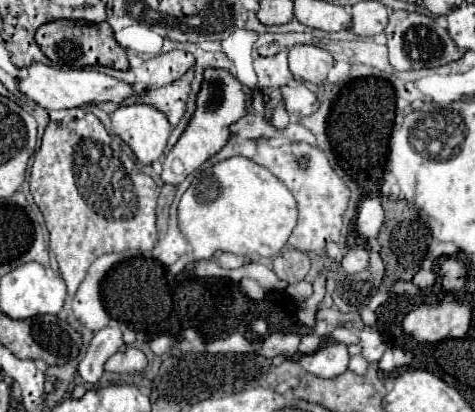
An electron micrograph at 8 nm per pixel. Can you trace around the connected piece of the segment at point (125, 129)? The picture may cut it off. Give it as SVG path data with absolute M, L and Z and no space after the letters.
M147 104L119 106L113 114L113 132L129 144L141 164L153 164L163 156L171 124L165 114Z

